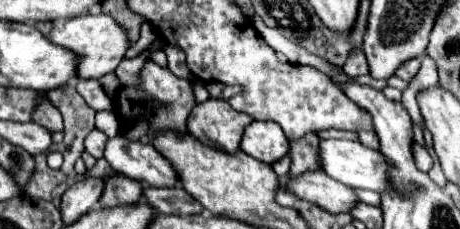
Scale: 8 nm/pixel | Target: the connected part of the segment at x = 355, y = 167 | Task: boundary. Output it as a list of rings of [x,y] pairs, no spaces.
[[[321,140],[319,142],[319,164],[331,178],[343,182],[345,186],[375,190],[379,194],[389,190],[389,180],[387,180],[387,172],[385,172],[387,160],[383,160],[381,152],[363,148],[359,142],[353,142],[353,140]]]

